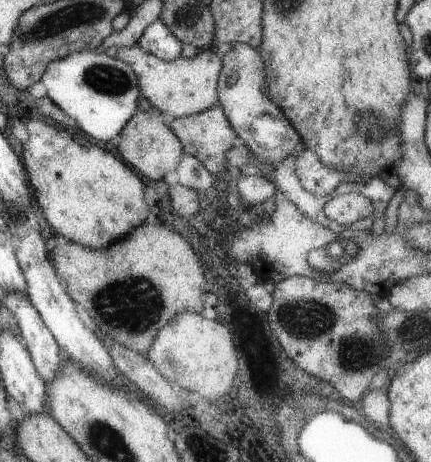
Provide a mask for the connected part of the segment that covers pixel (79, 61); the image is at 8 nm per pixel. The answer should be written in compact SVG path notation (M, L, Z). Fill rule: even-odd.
M81 49L55 59L45 67L40 81L45 86L45 96L73 119L89 139L115 139L137 110L140 92L131 67L108 57L103 51Z

